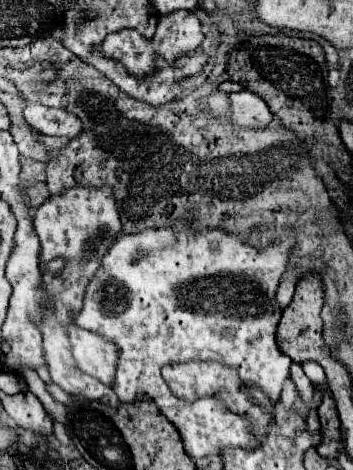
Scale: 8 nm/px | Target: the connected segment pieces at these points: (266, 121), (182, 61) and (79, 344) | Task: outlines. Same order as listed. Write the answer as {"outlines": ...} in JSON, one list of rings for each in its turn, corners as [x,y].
{"outlines":[[[[252,91],[230,93],[232,101],[232,121],[244,129],[266,129],[272,121],[272,113],[262,97]]],[[[194,51],[192,55],[182,55],[174,61],[174,67],[180,71],[182,77],[194,77],[194,75],[200,75],[204,65],[208,61],[208,55],[204,53],[198,53]]],[[[70,325],[68,335],[72,341],[72,351],[74,351],[74,359],[76,359],[78,367],[84,373],[110,385],[112,377],[114,377],[116,359],[118,359],[116,347],[112,343],[104,341],[102,337],[94,335],[86,329],[80,329],[78,325]]]]}

